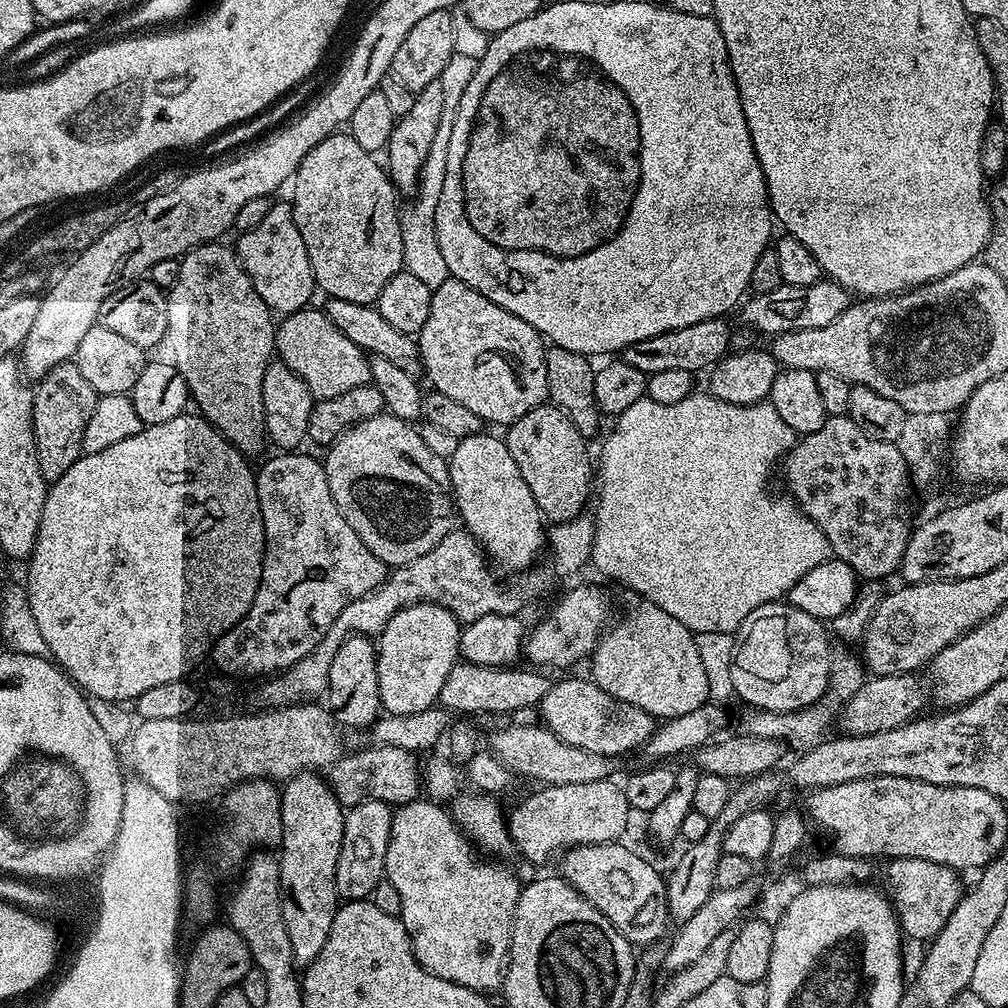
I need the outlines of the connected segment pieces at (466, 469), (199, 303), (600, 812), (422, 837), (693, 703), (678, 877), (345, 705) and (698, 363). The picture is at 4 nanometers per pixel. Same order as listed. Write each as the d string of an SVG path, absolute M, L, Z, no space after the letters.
M487 431L462 438L458 450L448 459L448 473L452 483L452 498L456 502L463 527L493 561L496 560L508 574L520 574L531 569L532 564L546 548L546 520L540 514L514 454L507 443Z
M213 242L211 244L199 244L197 248L192 248L184 253L180 260L180 269L178 270L178 278L174 282L172 288L167 289L168 305L166 306L166 326L168 327L168 335L166 337L166 345L172 351L170 362L178 370L178 374L182 374L182 378L186 378L186 386L188 394L193 405L197 404L199 415L205 420L209 420L219 432L240 452L251 454L251 452L260 452L266 445L266 433L264 431L264 411L262 410L262 378L266 374L266 366L273 359L274 349L276 346L276 324L274 323L274 313L272 309L266 306L266 302L262 302L262 298L254 290L254 286L250 282L250 278L244 273L244 268L237 260L235 251L231 247L228 248L224 242Z
M609 778L606 780L599 780L598 782L574 782L573 784L567 784L566 786L558 786L557 784L550 784L547 786L537 787L537 792L532 792L520 805L517 806L513 812L507 813L506 819L508 821L508 833L512 838L512 845L515 851L521 852L526 859L532 864L544 864L556 851L559 853L561 850L567 850L569 848L576 848L580 844L610 844L621 839L620 836L628 828L628 816L630 817L630 809L628 806L628 799L624 793L623 787L619 783L615 784L615 779Z
M417 798L393 811L384 874L394 890L398 890L398 898L402 898L399 918L406 926L418 962L430 974L446 978L446 982L492 994L504 982L508 949L512 947L512 919L518 906L522 880L510 869L503 868L500 865L503 863L479 858L484 859L474 851L461 825L452 819L443 803Z
M643 598L633 601L628 613L616 625L613 623L596 643L596 649L590 657L591 680L602 690L606 690L606 694L622 702L630 702L630 706L638 706L638 710L646 710L661 721L690 714L690 710L698 710L698 706L709 703L706 669L702 666L702 657L698 655L694 633L682 626L678 618L670 618L670 614L666 614L666 610L662 610L656 604L651 604Z
M780 770L763 772L757 776L750 776L739 786L733 787L732 797L726 802L726 807L722 809L722 814L718 814L718 818L712 821L710 830L706 830L706 838L702 838L702 842L694 842L687 845L680 856L680 861L672 868L672 873L667 873L666 883L668 885L668 914L673 921L682 922L686 918L694 915L694 910L699 910L706 902L706 898L710 898L710 894L716 891L716 871L718 870L718 858L724 855L724 839L730 830L730 826L734 826L734 822L738 822L738 818L742 818L742 814L750 814L751 812L759 812L769 807L768 803L775 798L784 788L784 776Z
M353 634L338 646L338 654L334 654L334 662L330 662L326 704L341 729L371 729L381 715L376 650L377 645L369 637Z
M715 316L706 322L694 322L694 326L682 326L666 334L654 334L654 338L642 338L642 342L634 342L634 346L624 348L622 359L648 376L669 369L688 370L693 374L700 374L700 371L703 373L709 366L723 360L730 352L728 343L733 325L727 324L728 322L727 319Z

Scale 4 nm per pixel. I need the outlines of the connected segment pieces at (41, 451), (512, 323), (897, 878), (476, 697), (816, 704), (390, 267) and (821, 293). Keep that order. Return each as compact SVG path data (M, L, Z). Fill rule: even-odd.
M64 360L39 380L32 393L34 406L34 442L38 450L38 470L49 482L62 478L84 452L82 433L94 410L98 394L86 382L82 370L72 360Z
M449 279L442 286L432 289L430 318L418 334L420 366L428 375L431 387L467 406L473 414L484 420L485 425L513 424L522 414L534 410L548 400L548 375L546 374L546 341L530 322L522 322L518 314L502 310L498 302L490 302L478 290L466 286L466 282Z
M892 858L887 864L888 869L884 872L884 880L888 883L886 892L896 909L901 933L905 937L913 936L916 940L930 942L946 927L950 914L966 891L965 885L960 885L961 873L926 858Z
M458 662L446 674L446 682L442 682L442 694L439 707L449 713L465 712L468 716L480 716L483 712L520 712L523 708L535 709L540 699L547 694L550 680L543 676L543 671L527 672L521 666L507 668L491 668L467 662Z
M836 638L829 643L830 674L828 675L828 688L823 692L822 698L816 699L810 706L804 707L797 712L777 712L775 714L752 714L748 720L747 731L753 736L765 736L771 740L792 742L798 750L807 750L824 742L831 733L834 717L839 717L845 703L862 688L868 679L868 672L863 659L852 652L853 647Z
M337 130L302 158L291 185L294 222L298 226L298 234L302 234L302 242L306 242L312 277L316 279L317 289L333 300L375 305L382 294L382 286L386 286L386 282L404 268L401 209L398 204L396 208L398 193L392 187L385 165L376 160L379 159L373 153L362 150L362 146L354 142L351 134Z
M821 278L816 284L805 288L783 283L778 290L770 290L770 294L765 296L756 294L751 298L745 299L742 304L743 323L756 328L768 338L790 330L810 330L814 326L826 326L834 322L838 314L845 312L850 303L850 293L840 284L827 278Z

